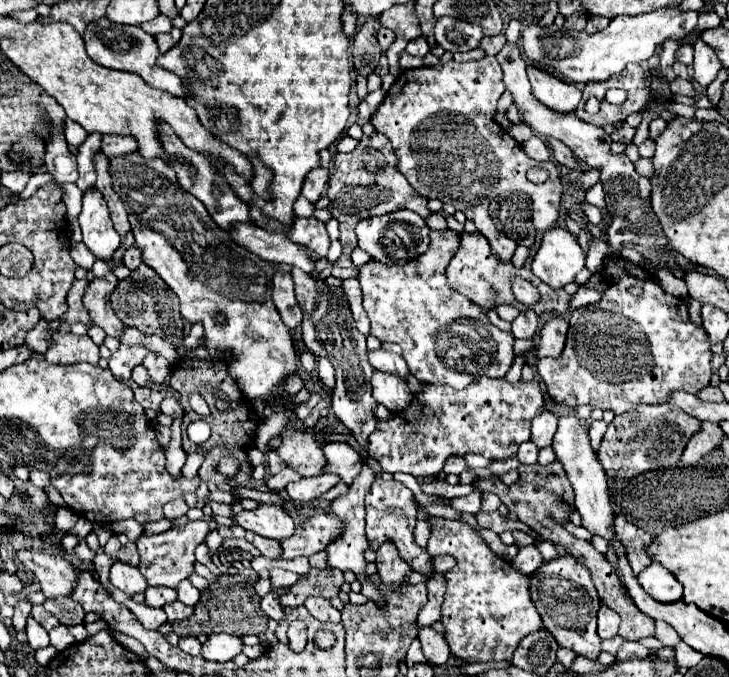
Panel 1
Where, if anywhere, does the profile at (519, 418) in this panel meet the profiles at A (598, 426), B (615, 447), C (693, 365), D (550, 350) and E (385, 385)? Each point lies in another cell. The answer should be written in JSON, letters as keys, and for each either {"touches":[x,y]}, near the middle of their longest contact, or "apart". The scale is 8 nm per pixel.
{"A":"apart","B":"apart","C":{"touches":[543,388]},"D":"apart","E":{"touches":[405,408]}}

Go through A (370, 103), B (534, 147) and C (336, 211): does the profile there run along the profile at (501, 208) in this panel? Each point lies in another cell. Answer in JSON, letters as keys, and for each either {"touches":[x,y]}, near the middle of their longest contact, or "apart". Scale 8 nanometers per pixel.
{"A":{"touches":[377,107]},"B":{"touches":[531,157]},"C":{"touches":[398,168]}}

